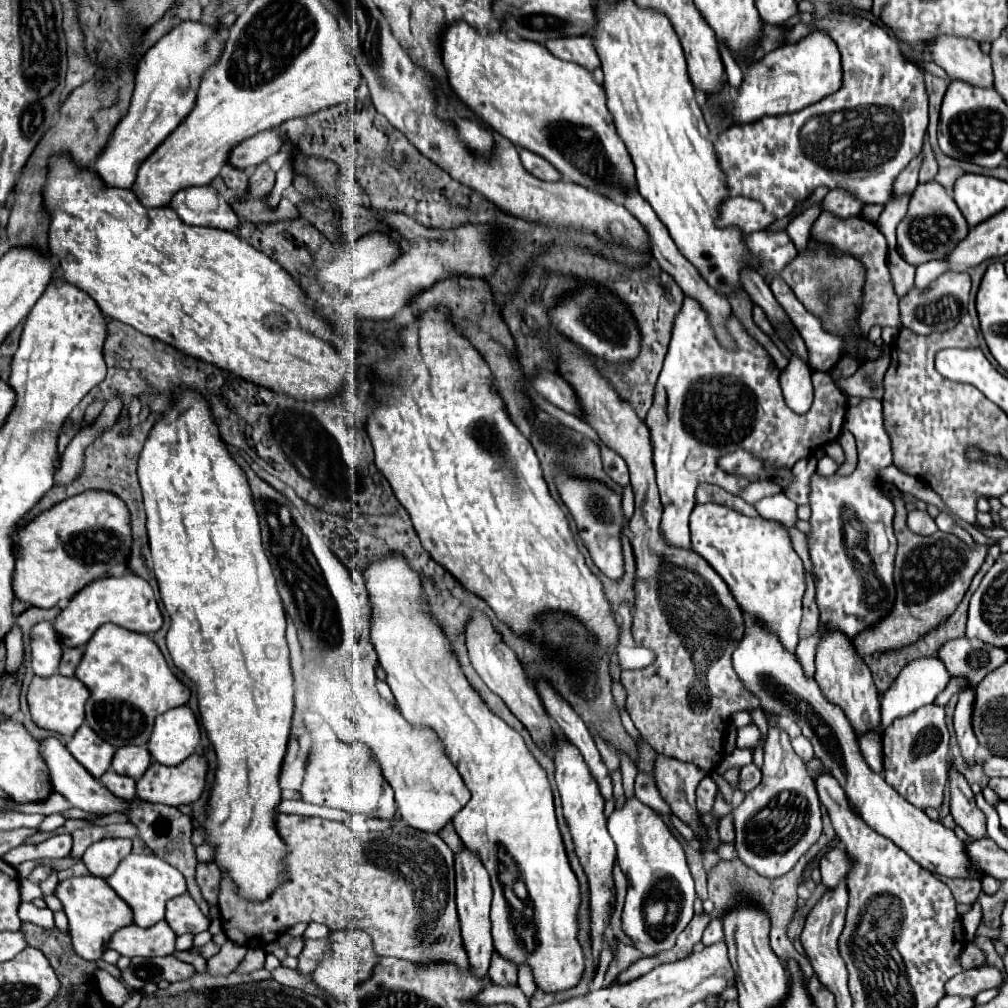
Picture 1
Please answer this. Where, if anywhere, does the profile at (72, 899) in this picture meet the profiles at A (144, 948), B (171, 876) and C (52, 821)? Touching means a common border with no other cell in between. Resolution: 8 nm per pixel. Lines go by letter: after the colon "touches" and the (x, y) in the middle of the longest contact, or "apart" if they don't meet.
A: touches (114, 932)
B: touches (120, 898)
C: apart

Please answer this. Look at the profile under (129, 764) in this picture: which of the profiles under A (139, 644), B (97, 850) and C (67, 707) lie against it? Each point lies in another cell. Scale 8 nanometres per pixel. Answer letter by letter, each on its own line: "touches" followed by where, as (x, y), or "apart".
A: touches (131, 744)
B: apart
C: apart

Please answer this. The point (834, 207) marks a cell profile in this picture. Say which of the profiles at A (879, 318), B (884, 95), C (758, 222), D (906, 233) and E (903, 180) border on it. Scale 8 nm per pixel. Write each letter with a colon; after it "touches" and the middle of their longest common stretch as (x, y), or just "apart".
A: touches (839, 216)
B: touches (849, 193)
C: apart
D: apart
E: apart

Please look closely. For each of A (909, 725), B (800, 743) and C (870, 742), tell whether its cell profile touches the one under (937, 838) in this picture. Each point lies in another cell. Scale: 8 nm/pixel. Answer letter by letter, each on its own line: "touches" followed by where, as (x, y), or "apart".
A: touches (900, 794)
B: touches (810, 742)
C: touches (864, 759)

